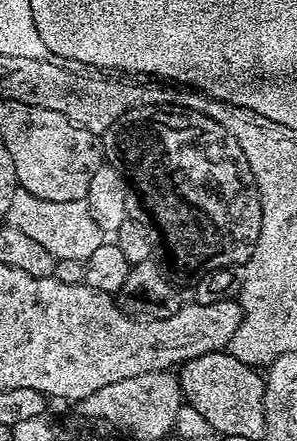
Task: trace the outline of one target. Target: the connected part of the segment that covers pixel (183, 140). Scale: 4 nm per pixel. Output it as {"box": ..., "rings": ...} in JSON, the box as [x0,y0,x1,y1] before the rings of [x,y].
{"box":[100,101,262,259],"rings":[[[143,101],[137,107],[128,107],[112,124],[112,130],[107,129],[101,132],[100,147],[103,152],[110,151],[114,147],[116,154],[122,158],[120,162],[121,170],[126,177],[126,185],[131,196],[138,198],[138,203],[144,210],[150,214],[152,222],[158,226],[158,231],[162,234],[161,246],[165,249],[172,249],[175,257],[181,259],[191,259],[192,257],[200,257],[206,255],[207,252],[213,251],[214,247],[218,247],[218,243],[227,243],[229,239],[242,239],[244,237],[252,237],[254,231],[260,231],[262,224],[262,206],[260,205],[260,193],[258,186],[254,180],[252,169],[248,165],[248,161],[244,161],[244,149],[240,149],[240,145],[236,141],[236,137],[228,130],[225,123],[213,119],[211,115],[202,112],[201,115],[190,115],[190,111],[162,111],[162,107],[155,106],[150,111],[150,102]]]}

